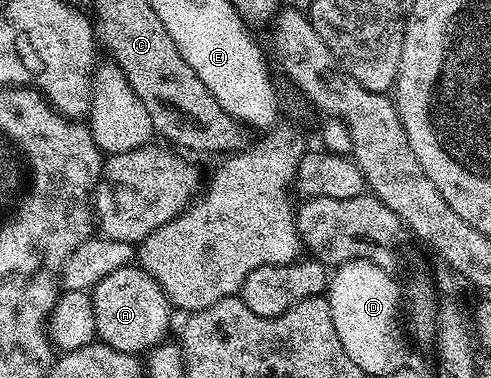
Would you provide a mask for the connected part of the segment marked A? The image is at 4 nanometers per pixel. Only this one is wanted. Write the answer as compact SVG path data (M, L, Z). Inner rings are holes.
M133 264L104 275L92 290L94 300L94 332L103 345L121 353L145 354L167 340L172 306L162 290L141 267Z

